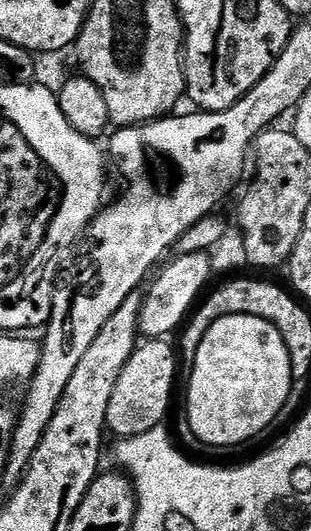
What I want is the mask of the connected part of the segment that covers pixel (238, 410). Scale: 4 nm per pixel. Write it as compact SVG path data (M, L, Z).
M227 315L202 337L198 353L191 360L192 376L188 379L188 427L204 443L212 447L236 447L247 439L255 440L278 417L278 409L290 402L288 395L294 388L292 354L286 349L282 333L270 321L249 315Z

